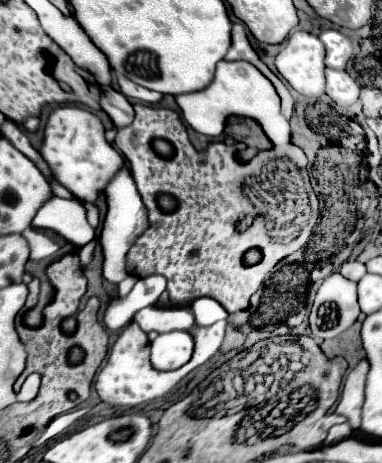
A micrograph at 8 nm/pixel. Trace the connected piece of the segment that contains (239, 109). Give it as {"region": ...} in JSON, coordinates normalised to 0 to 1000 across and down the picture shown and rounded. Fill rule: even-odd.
{"region":[[[576,132],[565,140],[560,171],[545,188],[513,201],[482,201],[461,210],[466,231],[476,235],[482,261],[518,287],[534,287],[545,296],[571,296],[592,261],[602,253],[649,253],[681,266],[691,287],[717,313],[749,313],[759,309],[759,266],[733,240],[733,210],[717,192],[717,184],[660,140],[644,132]]]}

